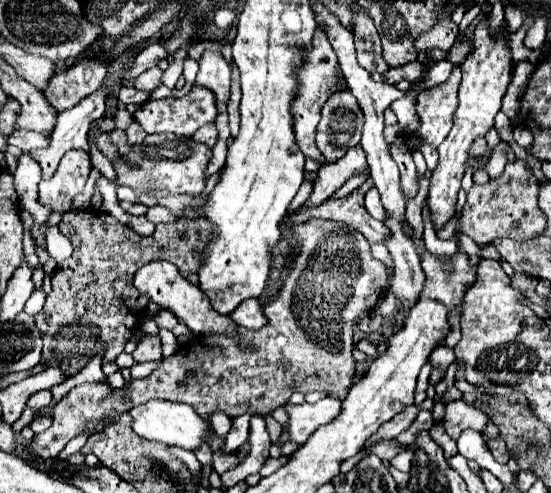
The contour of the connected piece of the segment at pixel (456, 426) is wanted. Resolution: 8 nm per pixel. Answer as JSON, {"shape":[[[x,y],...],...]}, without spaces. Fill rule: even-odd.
{"shape":[[[454,400],[446,406],[442,426],[444,426],[446,434],[452,440],[456,440],[468,428],[478,430],[482,434],[488,426],[488,416],[482,410],[478,410],[476,406],[468,406],[468,402],[464,402],[464,400]]]}

